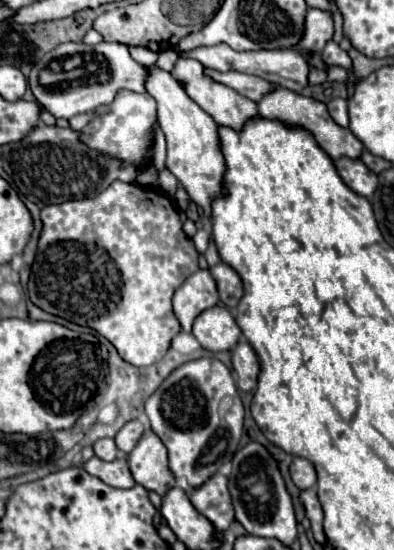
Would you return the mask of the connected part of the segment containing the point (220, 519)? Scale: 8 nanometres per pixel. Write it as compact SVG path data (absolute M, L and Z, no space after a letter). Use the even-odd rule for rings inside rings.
M214 473L200 489L190 489L190 501L196 511L200 511L208 521L218 531L226 531L230 521L234 519L234 509L232 509L232 499L226 487L228 479L220 473Z

